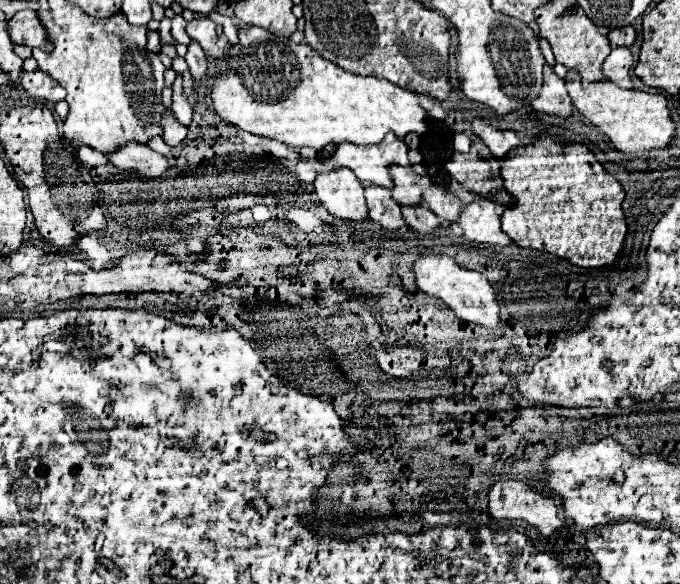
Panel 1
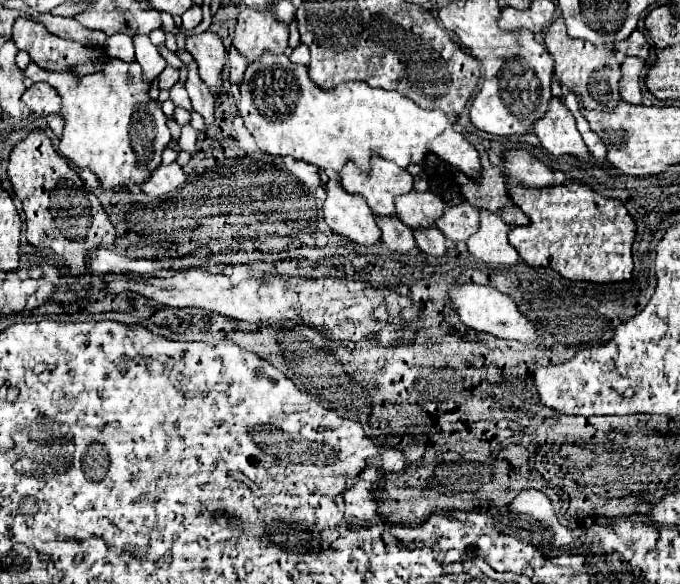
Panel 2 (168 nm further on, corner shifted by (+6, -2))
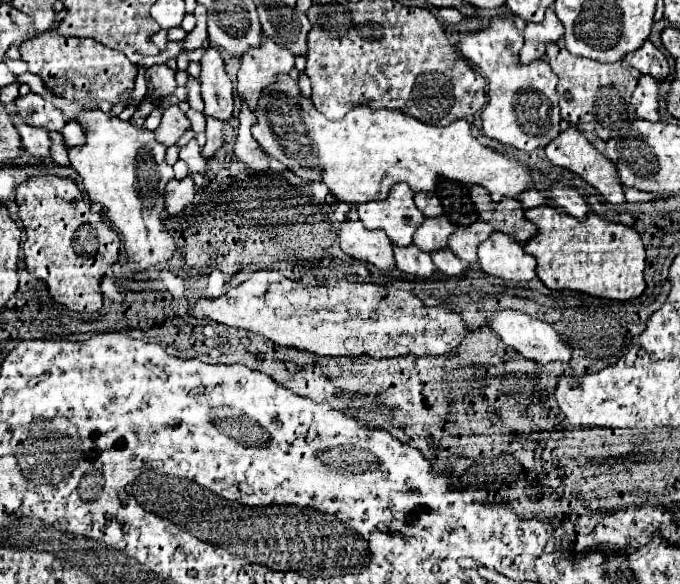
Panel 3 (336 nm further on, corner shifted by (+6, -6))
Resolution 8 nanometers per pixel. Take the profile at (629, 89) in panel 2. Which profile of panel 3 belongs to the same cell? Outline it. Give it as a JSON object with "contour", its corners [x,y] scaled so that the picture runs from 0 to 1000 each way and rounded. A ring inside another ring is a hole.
{"contour":[[[943,127],[940,140],[928,161],[928,175],[937,188],[940,202],[966,209],[969,205],[969,154],[966,154],[966,137],[960,130]]]}

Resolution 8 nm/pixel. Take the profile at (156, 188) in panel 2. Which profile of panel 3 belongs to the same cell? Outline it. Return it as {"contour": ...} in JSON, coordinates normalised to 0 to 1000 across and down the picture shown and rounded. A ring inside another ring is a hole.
{"contour":[[[272,301],[269,308],[249,308],[249,318],[243,318],[243,360],[249,366],[269,366],[275,353],[284,349],[287,336],[287,315],[281,301]]]}

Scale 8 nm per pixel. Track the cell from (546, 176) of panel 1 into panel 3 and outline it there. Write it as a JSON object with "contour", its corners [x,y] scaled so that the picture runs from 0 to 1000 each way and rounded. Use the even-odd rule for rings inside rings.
{"contour":[[[813,353],[775,356],[772,373],[787,380],[790,401],[769,418],[775,435],[790,445],[790,473],[810,497],[851,497],[881,510],[925,514],[949,497],[949,425],[928,387],[901,384],[866,363],[857,377]]]}

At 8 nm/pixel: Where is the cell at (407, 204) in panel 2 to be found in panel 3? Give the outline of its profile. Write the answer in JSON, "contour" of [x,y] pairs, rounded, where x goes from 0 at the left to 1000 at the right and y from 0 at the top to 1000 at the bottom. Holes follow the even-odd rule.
{"contour":[[[654,366],[622,373],[619,387],[607,401],[610,421],[616,421],[625,432],[637,432],[646,425],[657,425],[657,404],[669,394],[669,387],[660,380]]]}

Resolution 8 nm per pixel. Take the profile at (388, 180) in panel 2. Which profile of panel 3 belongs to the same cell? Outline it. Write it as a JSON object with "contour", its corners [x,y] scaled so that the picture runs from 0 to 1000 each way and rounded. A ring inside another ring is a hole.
{"contour":[[[584,315],[566,342],[525,349],[528,377],[537,390],[566,394],[584,421],[607,418],[607,397],[622,377],[622,366],[607,346],[607,325],[599,315]]]}

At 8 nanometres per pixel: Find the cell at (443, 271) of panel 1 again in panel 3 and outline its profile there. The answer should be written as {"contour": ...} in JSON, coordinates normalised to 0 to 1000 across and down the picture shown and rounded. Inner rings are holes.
{"contour":[[[737,527],[722,534],[716,545],[716,562],[722,562],[746,592],[754,592],[760,603],[766,603],[772,613],[787,616],[787,620],[837,620],[840,613],[840,596],[822,579],[822,572],[801,551],[781,545],[778,538],[757,531],[757,527]]]}

